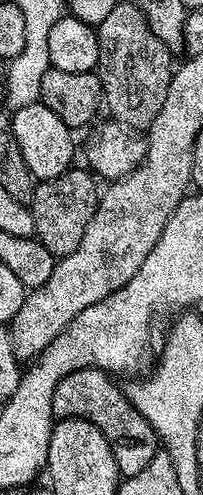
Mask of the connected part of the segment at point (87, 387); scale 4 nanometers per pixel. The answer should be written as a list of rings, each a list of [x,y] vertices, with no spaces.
[[[80,369],[71,371],[63,379],[59,379],[59,387],[55,387],[55,395],[51,395],[51,411],[54,418],[82,417],[87,423],[99,427],[103,431],[103,439],[107,439],[107,447],[111,447],[111,455],[115,455],[115,463],[119,467],[122,478],[139,475],[147,463],[159,452],[157,433],[143,419],[143,415],[129,401],[129,394],[120,389],[112,381],[110,374],[104,369]]]

